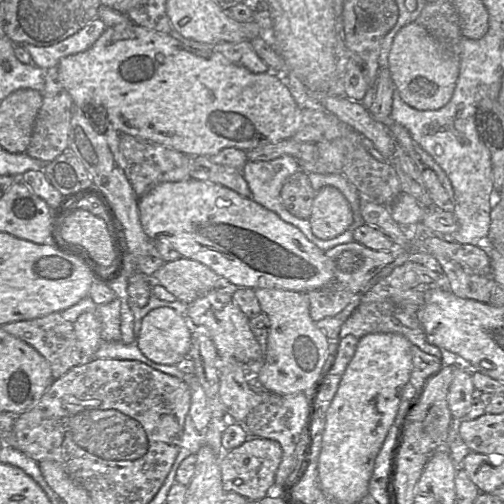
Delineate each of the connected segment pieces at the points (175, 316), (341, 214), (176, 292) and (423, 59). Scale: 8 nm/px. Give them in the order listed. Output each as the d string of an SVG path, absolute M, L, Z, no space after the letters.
M155 308L142 319L136 343L149 360L176 365L190 350L190 323L172 308Z
M332 186L316 192L309 217L312 233L329 240L344 233L353 223L353 211L343 194Z
M180 257L166 262L151 277L151 285L159 284L184 304L214 289L224 287L225 280L198 261Z
M417 22L402 27L388 56L391 78L401 99L417 110L438 110L452 98L460 70L460 57Z

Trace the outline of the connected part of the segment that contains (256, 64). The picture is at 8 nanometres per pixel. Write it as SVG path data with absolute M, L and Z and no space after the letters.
M250 41L218 43L214 46L214 52L220 53L230 63L254 74L268 72L268 66L259 58Z

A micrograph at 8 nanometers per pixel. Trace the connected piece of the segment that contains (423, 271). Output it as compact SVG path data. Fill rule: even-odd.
M407 261L397 266L386 277L376 282L360 298L361 304L343 322L340 338L352 335L357 339L372 333L397 333L427 354L441 359L439 347L428 342L417 319L417 311L423 306L425 293L434 288L448 289L448 280L417 261Z

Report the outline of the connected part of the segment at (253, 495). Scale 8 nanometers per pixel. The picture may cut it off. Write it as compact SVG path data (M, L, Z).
M249 435L240 446L225 451L220 458L222 486L225 492L236 492L248 500L259 500L275 491L275 474L281 462L281 445L272 439Z

